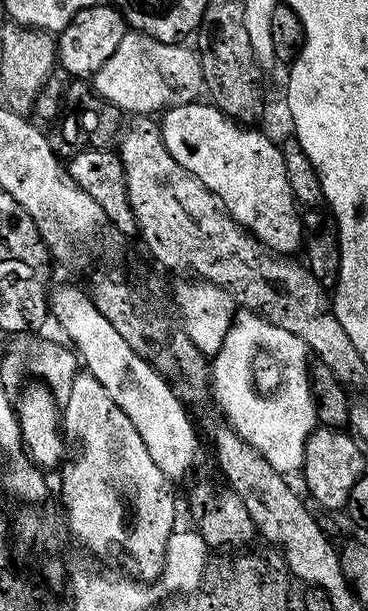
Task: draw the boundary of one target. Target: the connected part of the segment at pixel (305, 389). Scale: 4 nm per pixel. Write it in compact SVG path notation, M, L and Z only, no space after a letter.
M237 310L232 316L232 324L226 333L226 339L218 353L210 359L210 395L216 398L220 411L225 415L227 426L232 427L250 444L275 471L299 472L304 466L306 441L310 433L316 430L316 410L308 384L310 370L309 349L294 349L294 359L286 363L286 385L280 395L264 403L266 413L254 413L254 401L248 389L248 361L252 357L252 321L255 311Z

